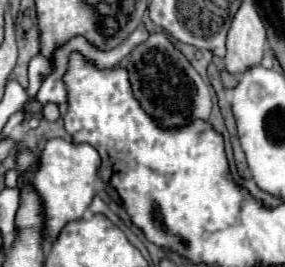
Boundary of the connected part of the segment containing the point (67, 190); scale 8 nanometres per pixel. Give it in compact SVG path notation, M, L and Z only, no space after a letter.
M53 138L41 146L41 158L37 166L31 166L25 172L25 184L31 184L43 202L43 236L47 242L53 242L67 222L79 220L91 204L95 196L93 184L97 180L99 162L101 158L97 150L89 144L73 144L61 138Z

